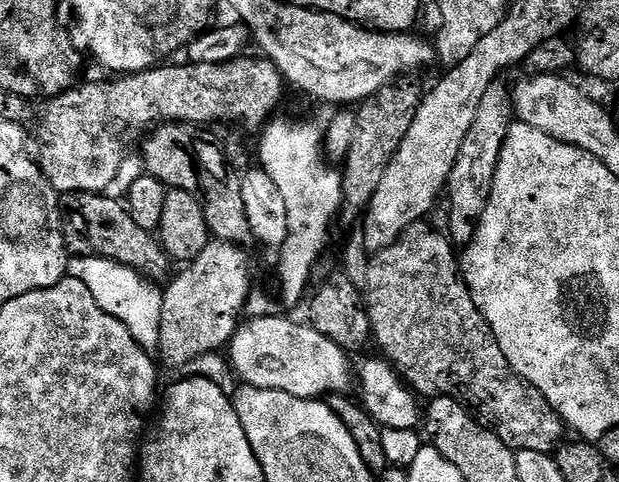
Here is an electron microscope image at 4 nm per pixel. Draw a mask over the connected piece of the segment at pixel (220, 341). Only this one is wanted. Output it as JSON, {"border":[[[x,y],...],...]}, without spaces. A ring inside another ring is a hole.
{"border":[[[211,241],[200,257],[185,264],[182,272],[165,284],[157,354],[168,366],[186,367],[229,344],[240,325],[238,314],[250,295],[250,259],[242,251],[236,243]]]}

